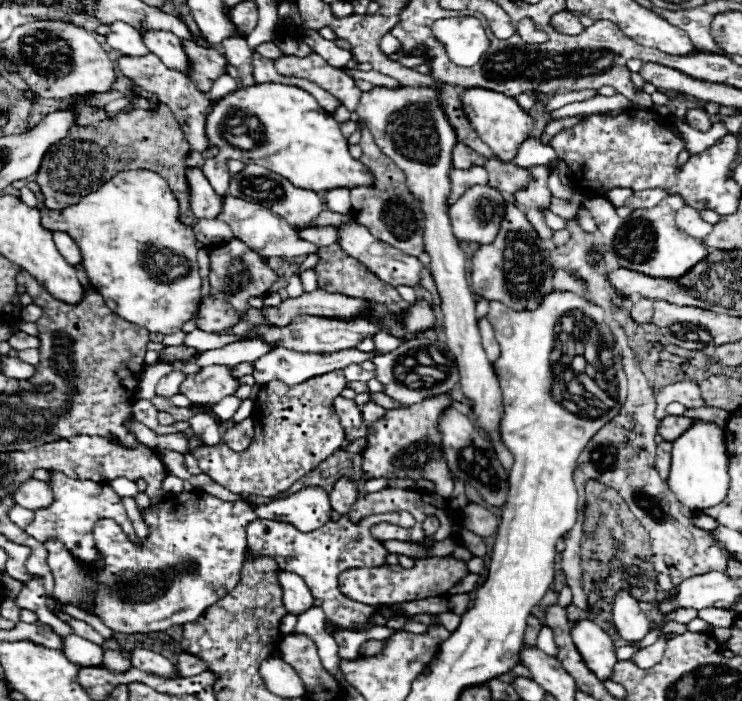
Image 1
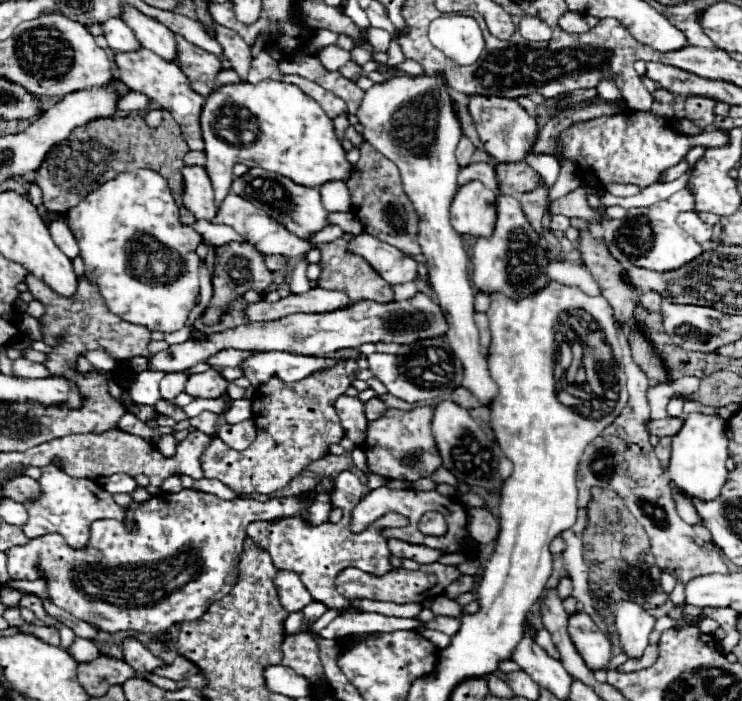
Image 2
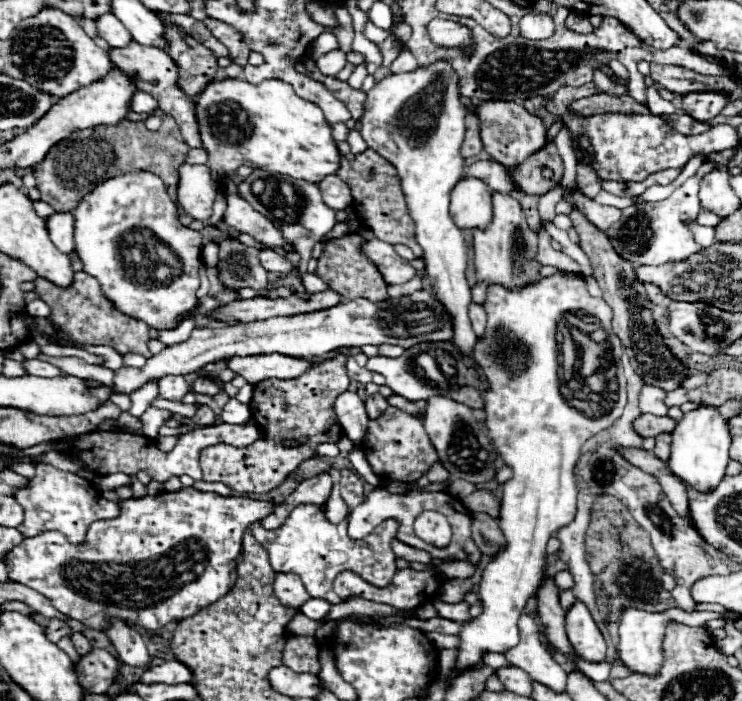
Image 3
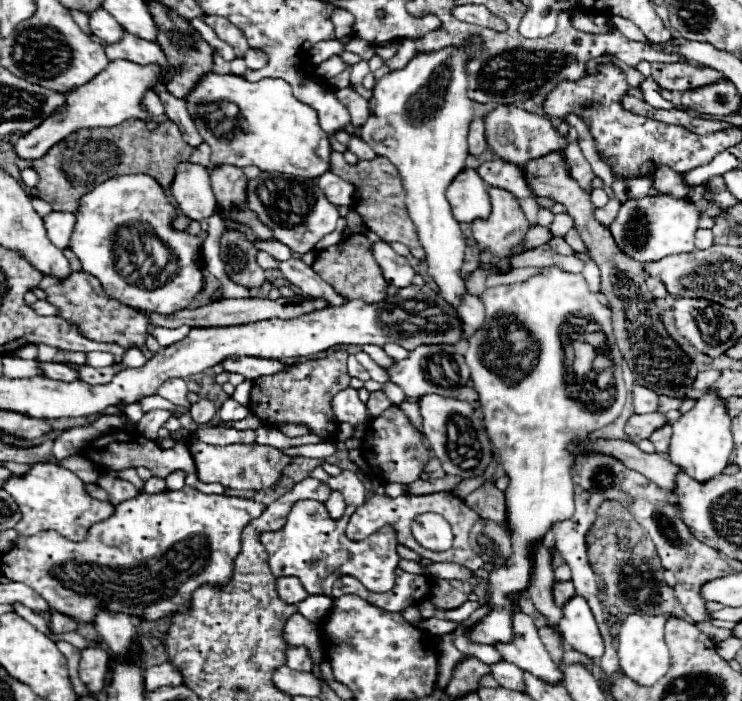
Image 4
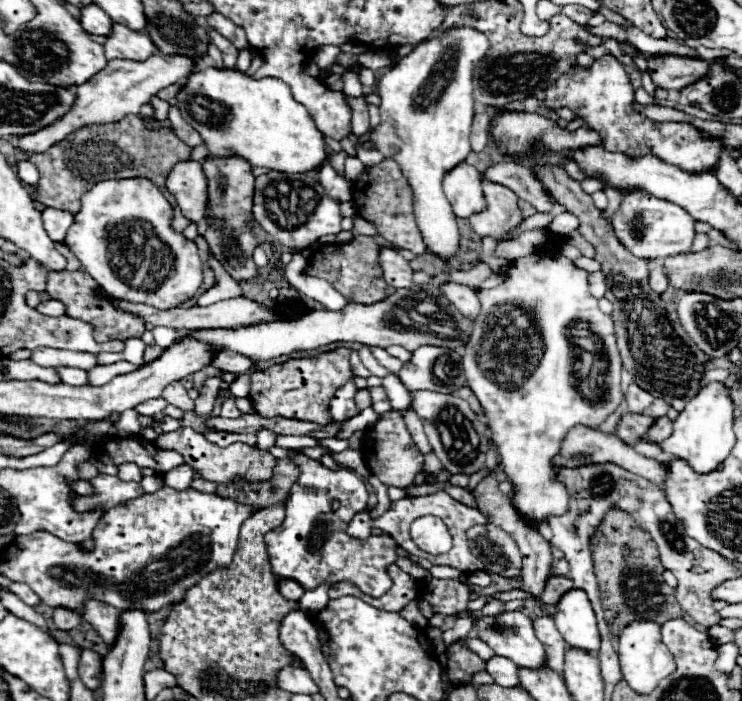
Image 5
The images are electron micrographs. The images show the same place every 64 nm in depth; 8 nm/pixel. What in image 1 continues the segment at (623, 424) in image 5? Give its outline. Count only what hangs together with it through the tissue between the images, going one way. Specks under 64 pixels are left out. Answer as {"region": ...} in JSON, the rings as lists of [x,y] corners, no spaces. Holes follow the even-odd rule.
{"region":[[[666,416],[664,420],[660,420],[658,434],[672,442],[678,436],[682,436],[682,432],[686,432],[690,426],[692,426],[692,420],[686,416]]]}

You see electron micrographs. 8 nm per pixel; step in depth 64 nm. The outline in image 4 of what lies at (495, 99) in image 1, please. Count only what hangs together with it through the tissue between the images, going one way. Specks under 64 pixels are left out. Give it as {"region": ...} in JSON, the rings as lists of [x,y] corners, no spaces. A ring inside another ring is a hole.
{"region":[[[514,104],[508,106],[498,106],[494,110],[490,110],[484,116],[484,132],[486,132],[486,142],[488,148],[500,158],[506,160],[510,164],[524,164],[530,158],[538,158],[544,156],[552,150],[560,150],[568,146],[568,140],[562,138],[556,128],[552,126],[552,122],[544,116],[538,114],[530,114],[524,108],[518,108]]]}

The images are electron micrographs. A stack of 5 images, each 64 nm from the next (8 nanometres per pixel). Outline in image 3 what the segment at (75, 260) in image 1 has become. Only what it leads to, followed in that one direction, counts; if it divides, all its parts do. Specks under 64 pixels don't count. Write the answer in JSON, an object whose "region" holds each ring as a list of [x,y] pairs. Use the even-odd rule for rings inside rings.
{"region":[[[56,212],[46,220],[46,228],[50,232],[50,240],[56,244],[60,252],[74,252],[74,216],[70,212]]]}

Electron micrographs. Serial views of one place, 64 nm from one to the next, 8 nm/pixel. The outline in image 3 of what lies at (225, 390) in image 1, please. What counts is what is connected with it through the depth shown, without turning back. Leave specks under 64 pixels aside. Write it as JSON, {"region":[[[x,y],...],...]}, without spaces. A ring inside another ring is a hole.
{"region":[[[204,376],[204,378],[196,378],[196,380],[194,380],[192,390],[194,390],[196,394],[208,394],[208,396],[214,396],[214,394],[220,392],[220,386],[218,386],[218,384],[220,384],[220,382],[218,382],[216,378]]]}

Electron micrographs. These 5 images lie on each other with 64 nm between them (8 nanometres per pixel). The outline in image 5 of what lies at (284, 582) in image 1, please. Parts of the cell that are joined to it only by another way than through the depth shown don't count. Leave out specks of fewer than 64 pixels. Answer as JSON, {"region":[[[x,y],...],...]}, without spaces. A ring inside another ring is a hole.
{"region":[[[280,580],[278,588],[280,588],[280,594],[284,598],[288,598],[290,602],[298,602],[302,598],[302,594],[304,594],[304,588],[296,580]]]}

